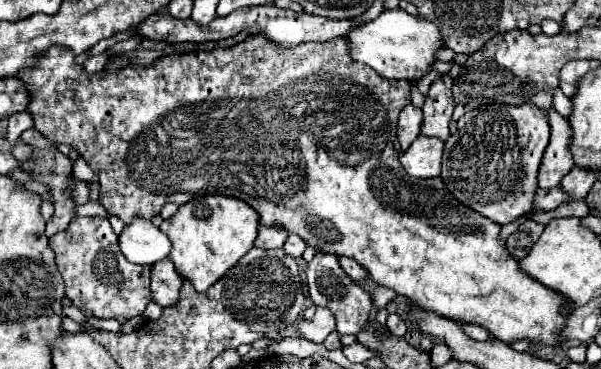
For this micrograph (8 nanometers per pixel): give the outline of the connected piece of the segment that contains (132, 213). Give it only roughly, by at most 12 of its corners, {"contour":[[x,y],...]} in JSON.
{"contour":[[338,37],[88,73],[26,111],[126,225],[232,195],[426,311],[566,347],[566,297],[394,151]]}

